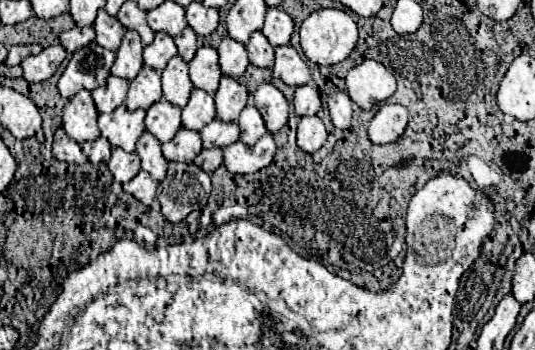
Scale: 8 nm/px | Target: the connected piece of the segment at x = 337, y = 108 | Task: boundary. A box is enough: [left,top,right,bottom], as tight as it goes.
[327,92,353,130]

